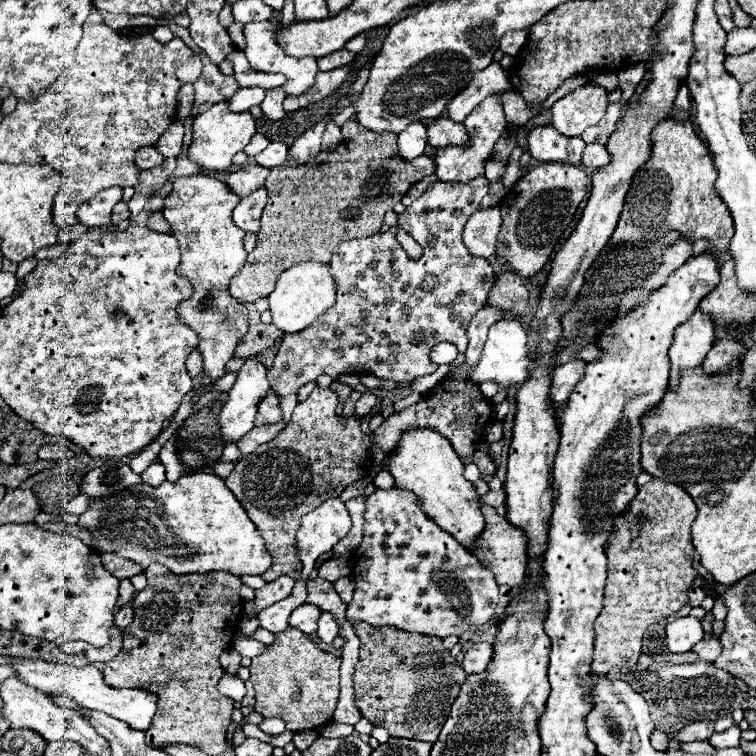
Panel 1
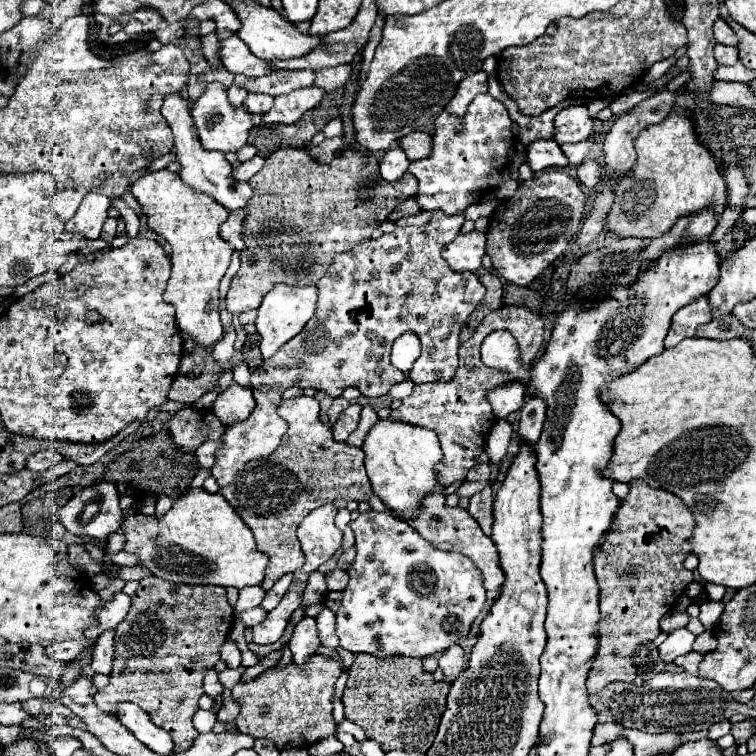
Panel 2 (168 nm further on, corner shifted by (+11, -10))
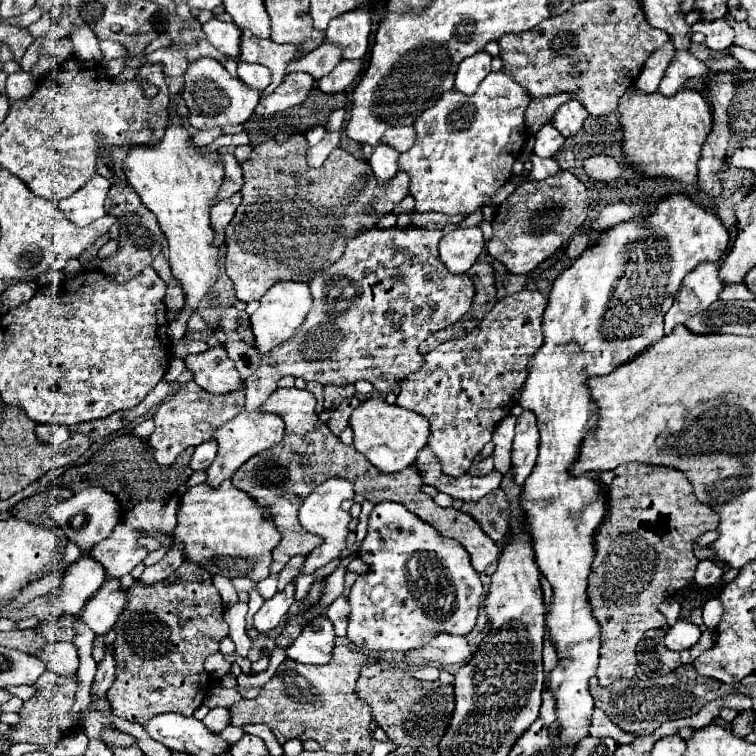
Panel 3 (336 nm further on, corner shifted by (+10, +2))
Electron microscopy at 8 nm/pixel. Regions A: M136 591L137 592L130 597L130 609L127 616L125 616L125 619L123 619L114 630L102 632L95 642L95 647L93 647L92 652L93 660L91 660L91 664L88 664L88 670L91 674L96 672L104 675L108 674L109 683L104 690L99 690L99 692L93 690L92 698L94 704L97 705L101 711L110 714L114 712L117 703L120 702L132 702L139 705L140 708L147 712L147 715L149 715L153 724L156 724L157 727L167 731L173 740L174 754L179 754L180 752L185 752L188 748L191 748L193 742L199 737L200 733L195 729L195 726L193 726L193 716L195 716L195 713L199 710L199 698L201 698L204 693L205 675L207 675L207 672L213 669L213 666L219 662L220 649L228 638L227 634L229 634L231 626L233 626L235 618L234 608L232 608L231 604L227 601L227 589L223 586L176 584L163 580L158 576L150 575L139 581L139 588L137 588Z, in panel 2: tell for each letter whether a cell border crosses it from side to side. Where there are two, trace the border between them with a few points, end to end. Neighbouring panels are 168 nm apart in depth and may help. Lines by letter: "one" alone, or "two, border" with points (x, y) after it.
A: two, border (114, 630), (114, 651), (108, 675)

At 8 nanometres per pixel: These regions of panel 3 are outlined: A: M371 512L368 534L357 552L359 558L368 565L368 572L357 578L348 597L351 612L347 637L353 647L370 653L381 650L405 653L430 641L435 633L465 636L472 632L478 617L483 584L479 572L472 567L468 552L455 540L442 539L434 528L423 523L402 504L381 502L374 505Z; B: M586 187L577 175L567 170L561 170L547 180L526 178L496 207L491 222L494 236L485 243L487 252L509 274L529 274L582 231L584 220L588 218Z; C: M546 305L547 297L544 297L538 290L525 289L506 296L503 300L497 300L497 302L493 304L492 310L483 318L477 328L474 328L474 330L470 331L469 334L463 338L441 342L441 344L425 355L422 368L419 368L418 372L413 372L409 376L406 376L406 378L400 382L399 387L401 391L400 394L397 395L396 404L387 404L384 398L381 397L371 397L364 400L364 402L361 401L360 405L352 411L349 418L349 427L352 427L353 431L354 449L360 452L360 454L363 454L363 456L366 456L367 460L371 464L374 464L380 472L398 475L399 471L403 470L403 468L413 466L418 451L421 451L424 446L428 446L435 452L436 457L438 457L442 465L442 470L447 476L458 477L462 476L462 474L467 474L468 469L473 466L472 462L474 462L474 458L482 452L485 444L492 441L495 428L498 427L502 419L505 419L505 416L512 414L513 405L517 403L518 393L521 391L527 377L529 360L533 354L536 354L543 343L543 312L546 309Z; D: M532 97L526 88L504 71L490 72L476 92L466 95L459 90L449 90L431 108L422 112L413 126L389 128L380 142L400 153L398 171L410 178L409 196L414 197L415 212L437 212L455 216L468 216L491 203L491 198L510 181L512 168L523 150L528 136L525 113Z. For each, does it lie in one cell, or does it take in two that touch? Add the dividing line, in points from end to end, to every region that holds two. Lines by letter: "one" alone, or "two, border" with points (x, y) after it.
A: one
B: one
C: two, border (395, 404), (415, 411), (427, 421), (429, 426), (427, 445)
D: two, border (413, 126), (413, 143), (406, 151), (400, 153)

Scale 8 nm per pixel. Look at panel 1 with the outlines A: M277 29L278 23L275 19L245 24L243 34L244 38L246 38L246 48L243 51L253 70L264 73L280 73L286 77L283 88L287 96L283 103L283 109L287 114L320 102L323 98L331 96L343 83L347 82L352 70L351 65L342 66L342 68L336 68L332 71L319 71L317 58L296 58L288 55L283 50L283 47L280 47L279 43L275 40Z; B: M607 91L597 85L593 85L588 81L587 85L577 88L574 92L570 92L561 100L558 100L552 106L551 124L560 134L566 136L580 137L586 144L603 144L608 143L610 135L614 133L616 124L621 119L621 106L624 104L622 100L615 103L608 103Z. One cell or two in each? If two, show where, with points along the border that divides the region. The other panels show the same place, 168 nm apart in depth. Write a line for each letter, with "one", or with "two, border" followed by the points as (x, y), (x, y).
A: two, border (319, 71), (314, 76), (314, 81), (309, 88), (295, 96), (287, 95)
B: two, border (609, 104), (603, 116), (596, 123), (589, 126), (581, 135)

